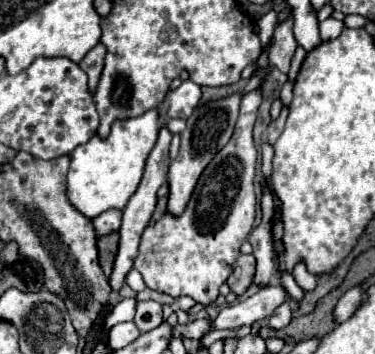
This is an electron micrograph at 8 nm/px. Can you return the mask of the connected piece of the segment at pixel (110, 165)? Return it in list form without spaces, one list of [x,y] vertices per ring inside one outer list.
[[[149,109],[139,117],[129,117],[125,121],[117,119],[111,125],[111,133],[101,139],[97,133],[71,153],[71,167],[67,175],[67,195],[75,209],[85,217],[93,219],[107,209],[123,209],[137,191],[145,159],[153,149],[161,129],[159,109]]]

